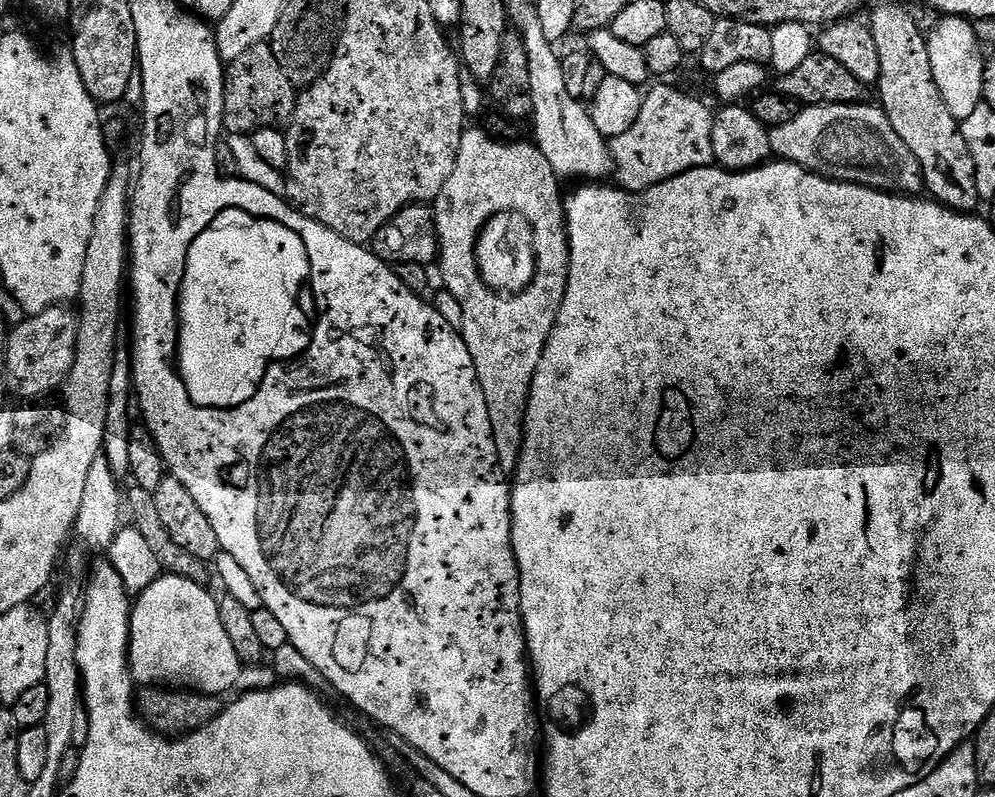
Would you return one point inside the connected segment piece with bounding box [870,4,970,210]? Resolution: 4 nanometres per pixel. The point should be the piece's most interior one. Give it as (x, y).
(911, 103)

